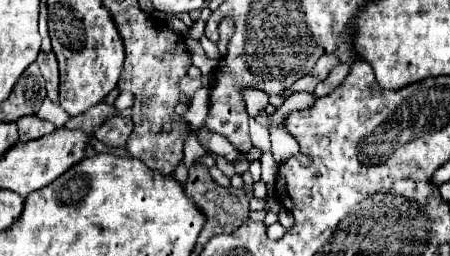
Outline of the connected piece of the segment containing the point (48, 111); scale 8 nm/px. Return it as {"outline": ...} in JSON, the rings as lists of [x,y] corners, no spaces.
{"outline":[[[49,99],[43,101],[37,117],[39,117],[39,119],[45,119],[45,121],[51,121],[57,129],[63,127],[63,125],[67,123],[67,119],[69,119],[69,115],[67,115],[59,105],[53,105]]]}

